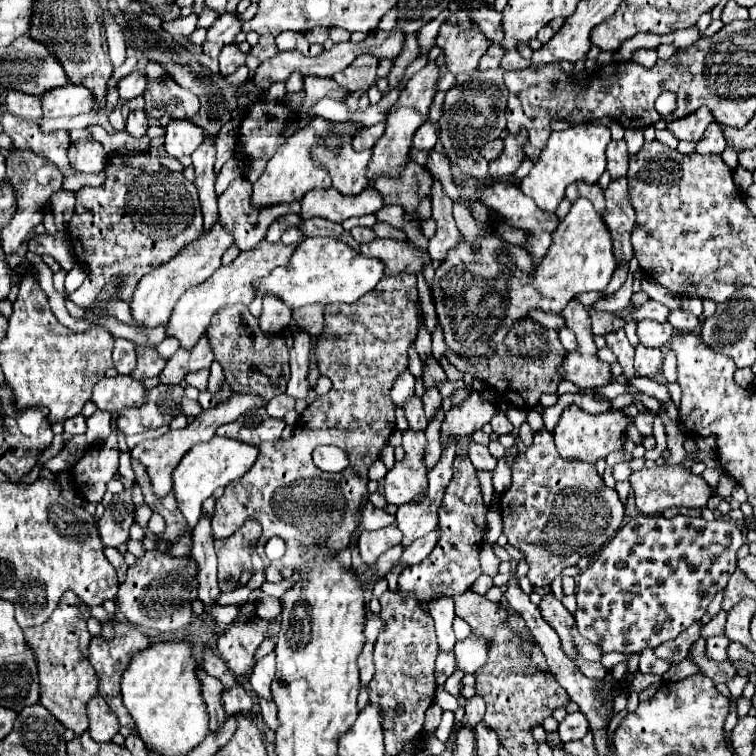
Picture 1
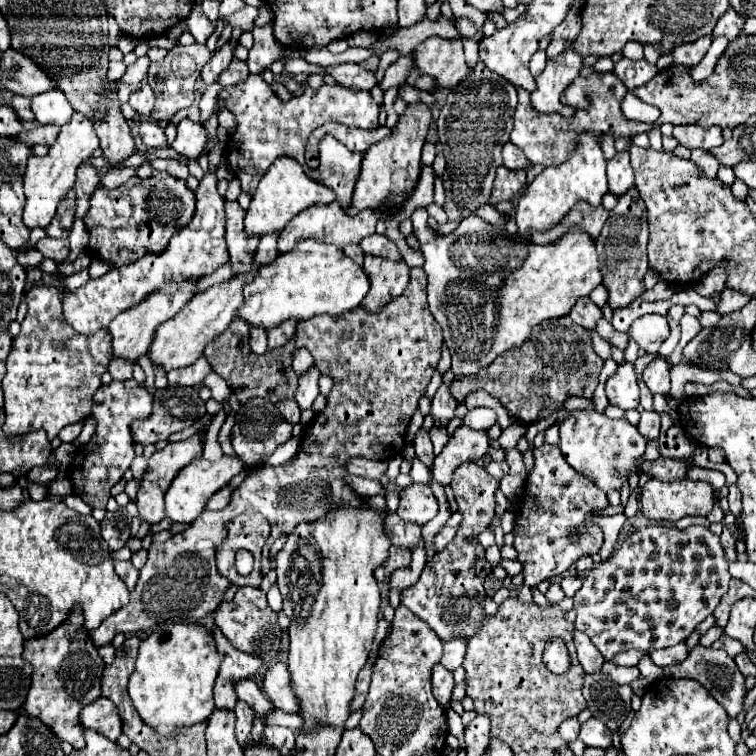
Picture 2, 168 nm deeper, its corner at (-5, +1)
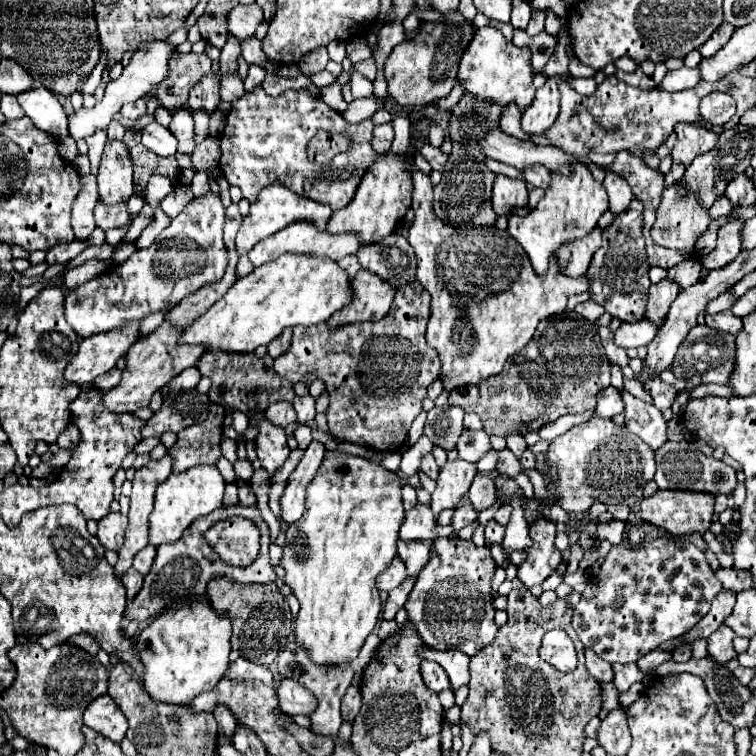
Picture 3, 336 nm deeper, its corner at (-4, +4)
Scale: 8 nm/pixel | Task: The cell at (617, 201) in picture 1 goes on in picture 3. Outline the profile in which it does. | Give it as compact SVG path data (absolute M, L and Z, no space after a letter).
M633 199L629 209L613 219L613 223L603 231L603 245L593 255L587 277L591 281L591 299L605 307L605 311L625 323L645 317L645 303L649 291L649 263L643 239L643 203Z

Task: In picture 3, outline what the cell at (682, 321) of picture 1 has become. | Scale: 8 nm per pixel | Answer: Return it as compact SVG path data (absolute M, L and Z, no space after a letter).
M723 311L723 313L715 313L715 315L705 315L705 323L713 329L719 331L727 331L737 335L741 331L741 319L735 317L731 311Z

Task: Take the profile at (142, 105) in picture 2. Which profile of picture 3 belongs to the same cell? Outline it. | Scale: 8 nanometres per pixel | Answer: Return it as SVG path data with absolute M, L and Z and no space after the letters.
M137 99L135 103L127 103L127 105L121 107L123 117L125 117L125 119L133 119L133 121L137 121L139 117L143 117L145 111L147 111L147 109L145 109L145 99Z

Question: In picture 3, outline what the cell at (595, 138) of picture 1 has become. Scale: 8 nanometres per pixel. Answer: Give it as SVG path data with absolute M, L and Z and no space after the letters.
M571 163L571 175L553 173L553 183L545 189L543 199L527 215L509 215L509 233L523 245L535 271L545 275L547 261L561 243L587 235L607 209L607 195L601 181L597 181L585 163Z

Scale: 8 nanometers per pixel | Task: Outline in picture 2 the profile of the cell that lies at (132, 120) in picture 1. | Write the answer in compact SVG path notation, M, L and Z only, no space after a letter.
M150 120L140 122L140 136L142 136L142 142L144 142L146 146L150 146L150 148L166 146L164 128L160 128L156 122L150 122Z

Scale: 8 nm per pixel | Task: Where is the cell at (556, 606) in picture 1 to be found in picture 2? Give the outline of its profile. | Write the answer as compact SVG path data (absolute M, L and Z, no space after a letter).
M576 632L574 634L574 644L576 644L576 650L578 650L578 660L584 668L586 674L594 674L602 668L604 664L604 658L598 654L596 646L586 638L586 634L582 632Z

